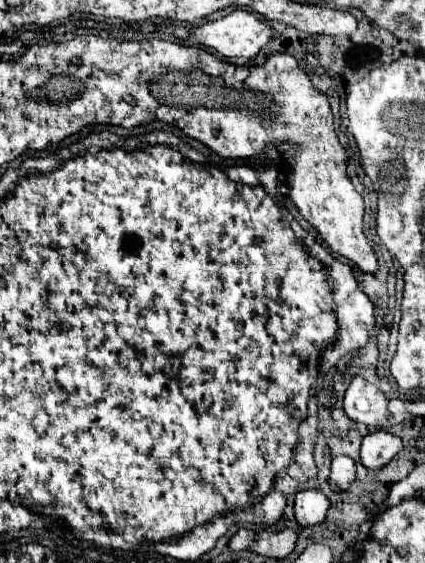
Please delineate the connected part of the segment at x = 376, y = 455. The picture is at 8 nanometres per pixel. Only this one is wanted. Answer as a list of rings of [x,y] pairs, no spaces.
[[[379,430],[379,432],[367,434],[361,444],[361,464],[371,470],[383,468],[397,456],[401,448],[403,448],[401,440],[389,432]]]

